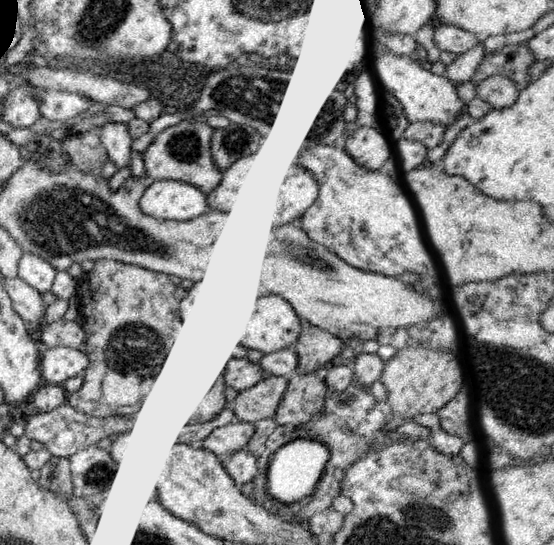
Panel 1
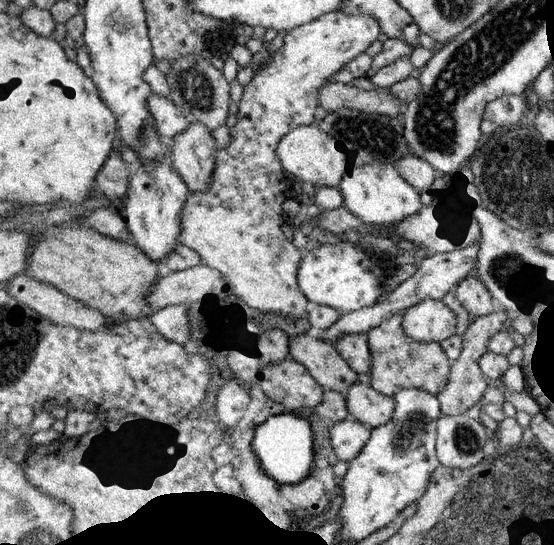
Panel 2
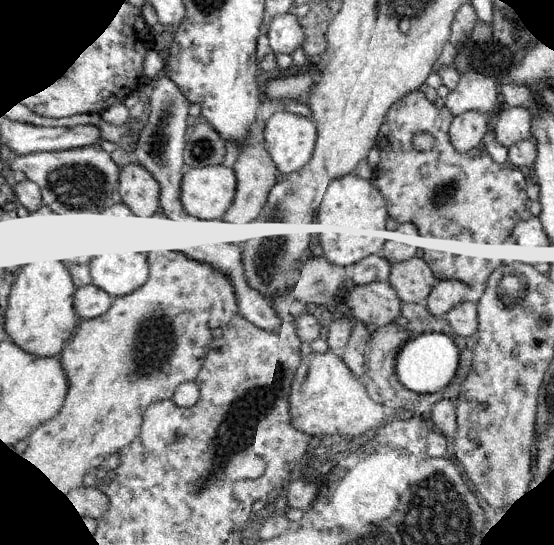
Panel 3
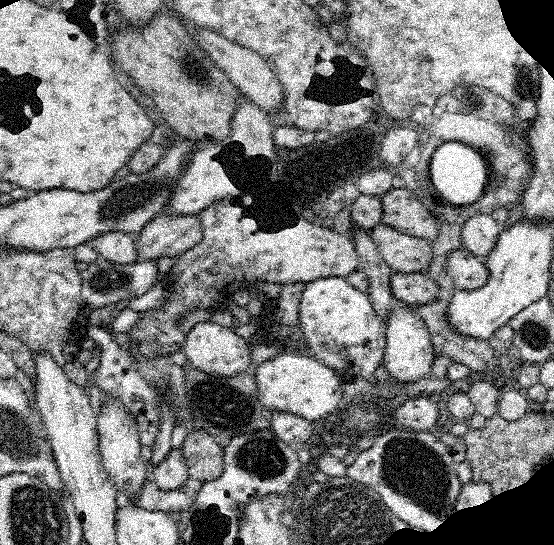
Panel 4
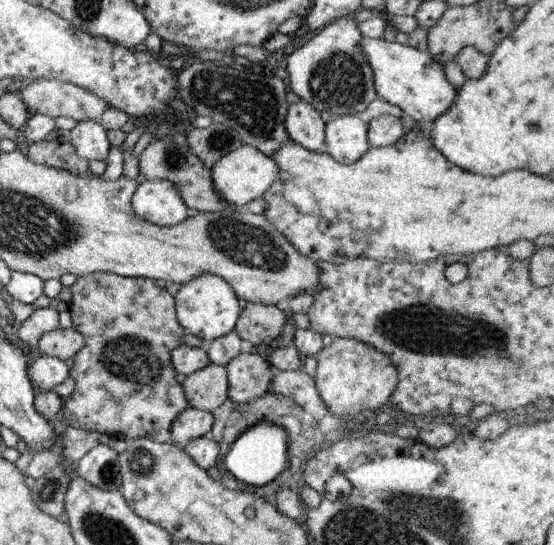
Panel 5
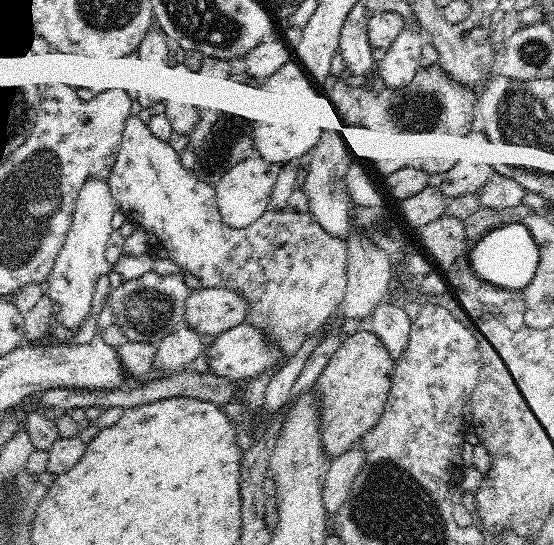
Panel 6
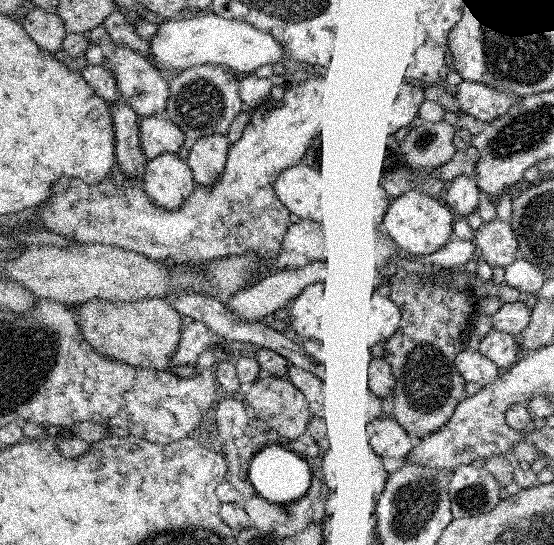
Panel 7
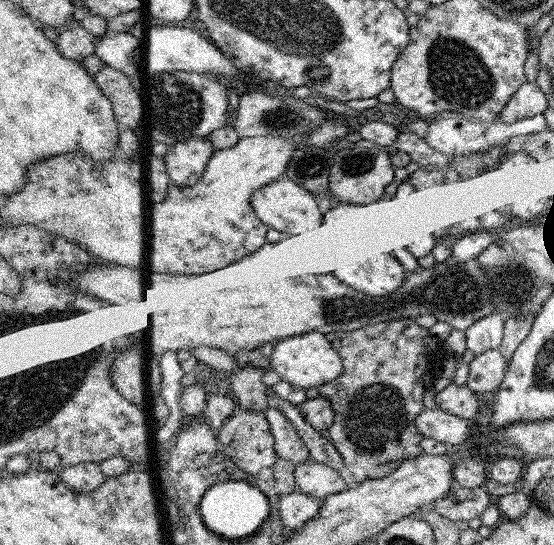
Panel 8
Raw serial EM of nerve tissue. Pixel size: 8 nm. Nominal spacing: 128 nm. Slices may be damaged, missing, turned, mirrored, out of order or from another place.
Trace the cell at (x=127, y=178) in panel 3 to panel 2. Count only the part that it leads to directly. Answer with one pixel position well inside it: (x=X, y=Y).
(x=193, y=153)

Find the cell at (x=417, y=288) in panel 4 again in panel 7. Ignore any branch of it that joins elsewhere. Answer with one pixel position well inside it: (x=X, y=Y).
(x=380, y=379)

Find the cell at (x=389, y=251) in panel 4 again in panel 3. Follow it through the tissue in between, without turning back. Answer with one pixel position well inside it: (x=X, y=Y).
(x=413, y=279)

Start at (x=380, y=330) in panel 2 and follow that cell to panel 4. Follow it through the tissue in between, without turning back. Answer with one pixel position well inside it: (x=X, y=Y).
(x=478, y=356)

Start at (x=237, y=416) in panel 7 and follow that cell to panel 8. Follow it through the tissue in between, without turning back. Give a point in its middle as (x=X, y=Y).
(x=197, y=440)

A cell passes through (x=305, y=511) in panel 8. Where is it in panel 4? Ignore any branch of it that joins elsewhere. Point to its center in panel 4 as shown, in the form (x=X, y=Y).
(x=480, y=234)

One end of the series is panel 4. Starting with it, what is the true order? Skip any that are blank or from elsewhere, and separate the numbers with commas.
4, 2, 6, 7, 8, 1, 5, 3

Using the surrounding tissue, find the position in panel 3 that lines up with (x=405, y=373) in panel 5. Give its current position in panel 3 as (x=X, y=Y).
(x=279, y=435)

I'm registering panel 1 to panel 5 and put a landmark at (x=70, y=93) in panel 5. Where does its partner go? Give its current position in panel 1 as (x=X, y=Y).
(x=88, y=83)

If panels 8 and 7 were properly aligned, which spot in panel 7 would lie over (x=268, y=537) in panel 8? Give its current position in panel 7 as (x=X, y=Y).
(x=313, y=490)

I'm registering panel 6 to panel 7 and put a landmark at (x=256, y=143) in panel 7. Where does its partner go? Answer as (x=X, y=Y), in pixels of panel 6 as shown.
(x=185, y=251)

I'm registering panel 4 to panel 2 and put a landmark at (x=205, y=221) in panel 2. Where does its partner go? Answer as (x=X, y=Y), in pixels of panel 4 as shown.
(x=216, y=222)

